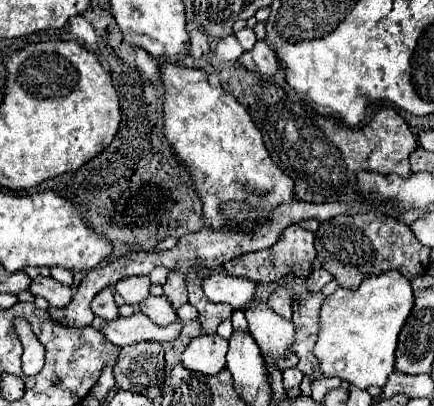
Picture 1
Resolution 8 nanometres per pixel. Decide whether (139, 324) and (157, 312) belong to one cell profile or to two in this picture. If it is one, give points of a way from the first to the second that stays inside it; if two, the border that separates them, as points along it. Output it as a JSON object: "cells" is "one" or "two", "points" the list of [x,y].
{"cells":"two","points":[[142,311],[158,326],[169,326],[179,321]]}

